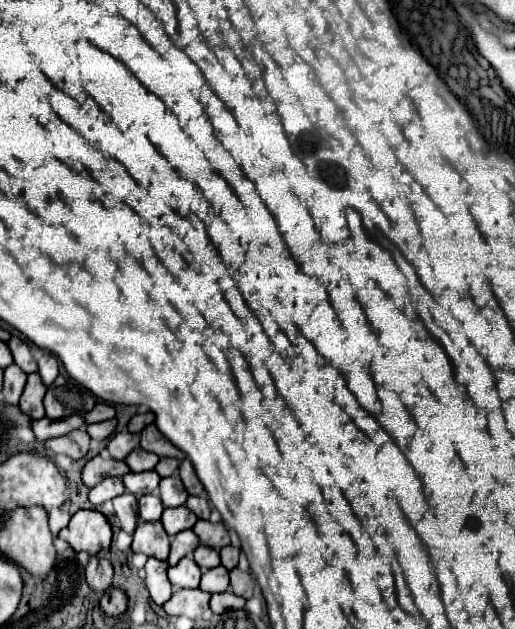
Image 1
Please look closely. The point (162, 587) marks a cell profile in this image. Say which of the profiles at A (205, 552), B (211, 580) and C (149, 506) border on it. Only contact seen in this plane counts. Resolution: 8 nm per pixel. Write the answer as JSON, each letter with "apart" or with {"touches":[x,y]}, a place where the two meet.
{"A":"apart","B":"apart","C":"apart"}

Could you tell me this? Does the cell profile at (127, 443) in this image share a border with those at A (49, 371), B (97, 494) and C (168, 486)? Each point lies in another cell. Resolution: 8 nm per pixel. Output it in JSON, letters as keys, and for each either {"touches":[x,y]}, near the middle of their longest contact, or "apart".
{"A":"apart","B":"apart","C":"apart"}

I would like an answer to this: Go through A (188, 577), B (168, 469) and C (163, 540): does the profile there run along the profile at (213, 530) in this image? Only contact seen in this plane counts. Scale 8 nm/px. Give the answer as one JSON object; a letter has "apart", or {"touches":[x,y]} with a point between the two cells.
{"A":"apart","B":"apart","C":"apart"}

